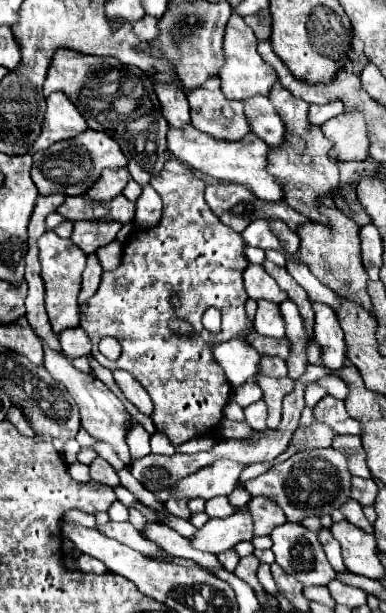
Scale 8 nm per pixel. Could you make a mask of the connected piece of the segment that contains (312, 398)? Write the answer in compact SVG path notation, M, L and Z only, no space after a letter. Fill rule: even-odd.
M312 382L306 386L306 406L314 408L316 402L318 402L322 396L326 396L326 390L322 390L322 386L312 384Z

